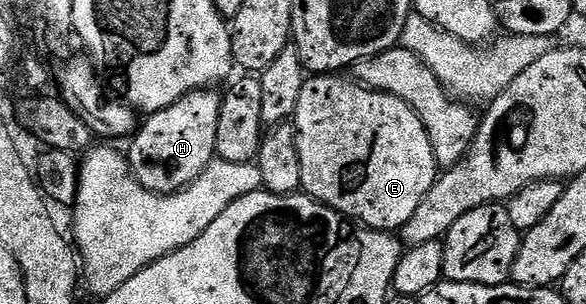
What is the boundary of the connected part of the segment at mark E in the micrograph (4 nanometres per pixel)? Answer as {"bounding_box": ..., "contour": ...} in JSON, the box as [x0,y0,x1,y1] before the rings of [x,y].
{"bounding_box":[293,75,437,231],"contour":[[[311,75],[304,80],[301,87],[301,99],[297,99],[297,111],[293,118],[295,126],[295,142],[297,143],[297,159],[301,159],[301,189],[314,201],[319,201],[322,205],[328,205],[331,209],[336,209],[344,217],[361,225],[368,225],[371,229],[381,229],[384,231],[398,231],[403,228],[408,219],[417,211],[417,203],[425,199],[429,187],[433,187],[437,176],[437,166],[433,147],[429,143],[429,135],[417,119],[417,115],[401,99],[397,99],[392,93],[380,93],[377,89],[368,89],[365,85],[360,85],[358,81],[347,75]]]}

